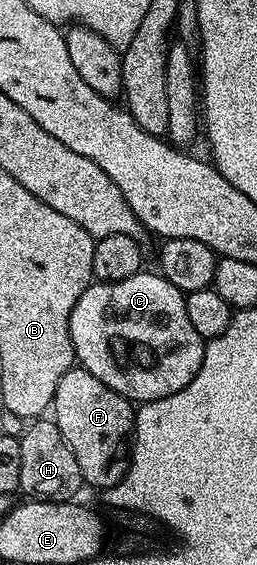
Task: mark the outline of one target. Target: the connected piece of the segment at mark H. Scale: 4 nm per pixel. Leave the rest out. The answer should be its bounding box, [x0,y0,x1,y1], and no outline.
[18,417,82,503]

